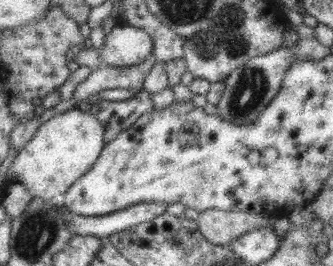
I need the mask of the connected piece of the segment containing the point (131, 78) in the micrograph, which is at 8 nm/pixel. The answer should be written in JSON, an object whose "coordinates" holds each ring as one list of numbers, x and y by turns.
{"coordinates":[[150,56,129,67,108,66,93,69,86,80,74,90,74,108,77,108,78,101,86,100,92,94,98,94,100,90,120,88,130,92,140,92,143,89,144,78,155,62,155,58]]}

